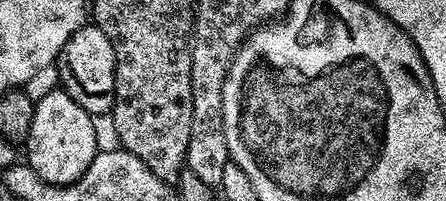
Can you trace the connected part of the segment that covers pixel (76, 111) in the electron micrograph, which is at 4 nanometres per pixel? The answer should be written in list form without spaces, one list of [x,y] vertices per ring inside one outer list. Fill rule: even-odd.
[[[55,87],[44,98],[36,101],[34,123],[30,123],[30,144],[27,146],[26,163],[46,183],[69,185],[74,183],[90,167],[96,157],[96,125],[93,114],[65,93],[63,88]],[[32,145],[32,146],[31,146]]]

